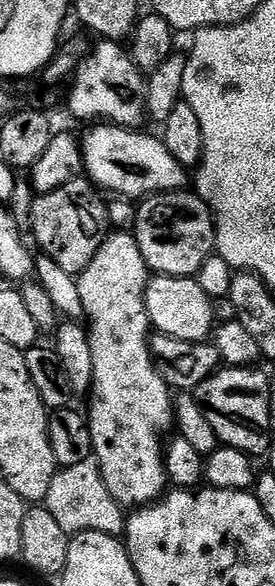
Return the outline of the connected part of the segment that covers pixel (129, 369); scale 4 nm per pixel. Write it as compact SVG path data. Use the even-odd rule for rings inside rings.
M112 232L104 239L102 248L98 248L94 260L90 260L90 266L76 280L78 293L82 295L90 352L94 356L94 378L90 391L92 403L86 409L92 453L110 496L114 496L114 500L125 508L149 506L165 493L165 443L160 442L160 437L174 426L174 394L156 371L148 339L150 323L144 297L149 277L150 271L136 243L135 233Z

